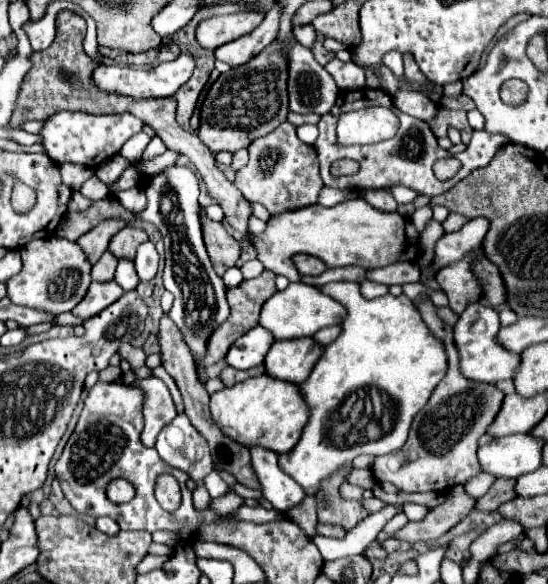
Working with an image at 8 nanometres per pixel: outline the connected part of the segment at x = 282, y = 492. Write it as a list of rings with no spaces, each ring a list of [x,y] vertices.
[[[250,448],[250,454],[252,468],[260,480],[260,492],[274,508],[286,512],[306,498],[304,488],[278,468],[278,454],[266,448]]]

